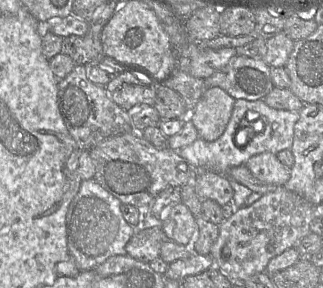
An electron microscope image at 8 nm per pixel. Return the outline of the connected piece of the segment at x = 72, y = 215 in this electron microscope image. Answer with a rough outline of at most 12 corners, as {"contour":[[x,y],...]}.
{"contour":[[82,180],[67,213],[81,271],[126,255],[135,227],[121,202]]}

